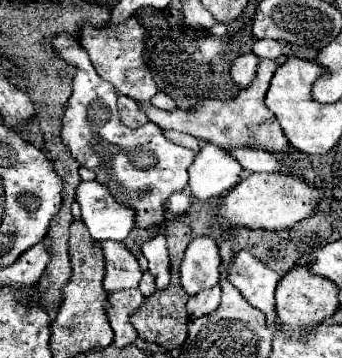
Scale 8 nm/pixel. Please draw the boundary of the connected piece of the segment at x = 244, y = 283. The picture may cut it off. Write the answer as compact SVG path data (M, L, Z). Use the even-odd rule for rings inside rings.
M241 250L233 258L233 268L229 274L231 284L239 288L239 292L247 298L247 302L259 308L267 316L269 326L277 326L275 312L275 288L281 280L271 268L261 264L255 256Z

